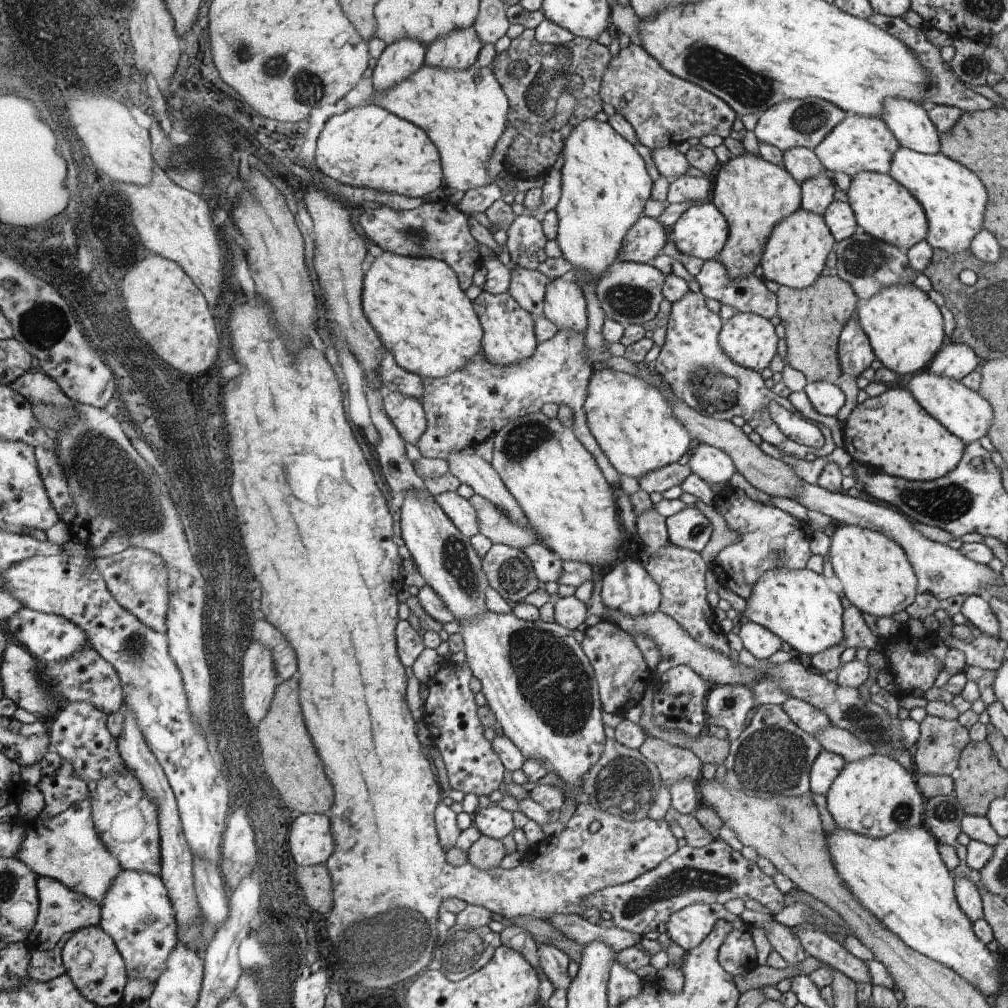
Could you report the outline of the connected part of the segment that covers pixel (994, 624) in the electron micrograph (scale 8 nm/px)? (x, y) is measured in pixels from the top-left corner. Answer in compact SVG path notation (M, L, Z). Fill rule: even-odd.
M970 595L961 605L961 612L969 620L975 632L1000 639L999 622L986 596Z

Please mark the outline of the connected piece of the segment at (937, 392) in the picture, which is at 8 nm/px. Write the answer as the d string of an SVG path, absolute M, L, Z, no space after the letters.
M932 371L918 372L908 382L908 390L914 400L930 413L946 430L960 437L967 445L979 441L982 436L988 434L992 422L993 408L991 404L978 392L969 389L962 381L951 379L942 375L936 375Z

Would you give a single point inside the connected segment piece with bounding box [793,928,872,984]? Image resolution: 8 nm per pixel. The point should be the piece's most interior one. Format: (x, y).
(820, 945)

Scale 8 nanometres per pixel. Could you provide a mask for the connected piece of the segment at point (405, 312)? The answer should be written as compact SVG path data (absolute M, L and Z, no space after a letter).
M384 251L378 258L374 258L368 265L370 270L365 276L365 292L363 302L366 309L366 316L370 324L378 331L378 336L381 337L381 343L384 349L395 358L396 364L409 373L417 374L424 380L435 379L451 375L454 371L465 367L466 363L472 362L478 354L484 355L482 352L483 336L485 334L481 327L480 317L477 315L476 308L472 308L472 302L468 300L468 296L462 292L460 280L453 268L450 268L446 261L433 259L432 257L412 258L410 256L402 256L394 254L394 252Z

